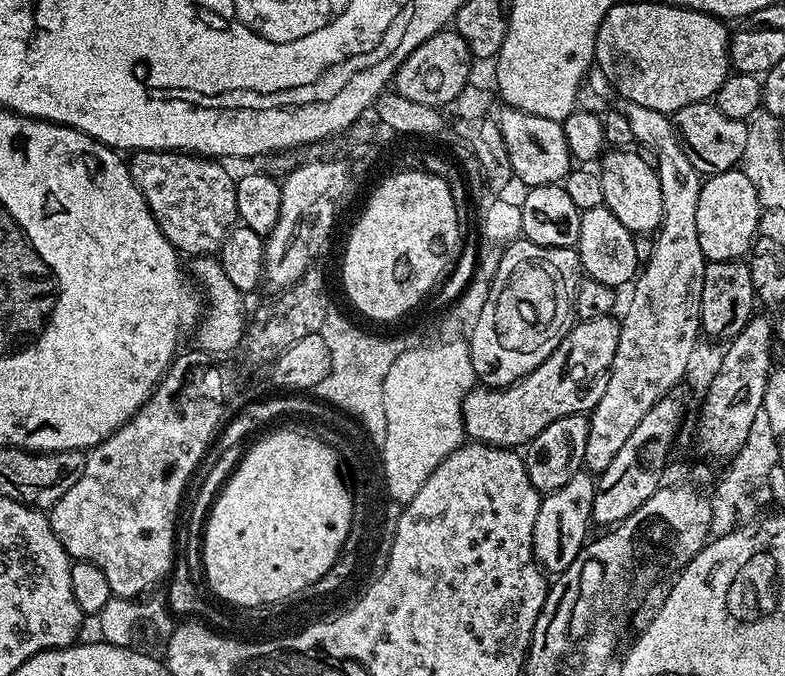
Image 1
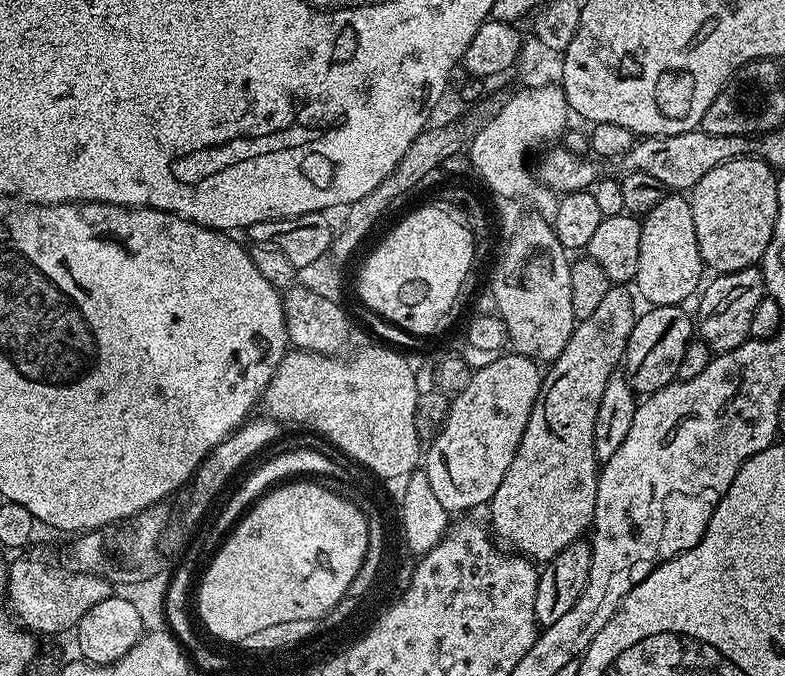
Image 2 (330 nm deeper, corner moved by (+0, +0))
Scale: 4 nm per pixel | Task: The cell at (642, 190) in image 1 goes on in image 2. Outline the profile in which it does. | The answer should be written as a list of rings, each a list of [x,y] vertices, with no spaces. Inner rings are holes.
[[[665,194],[658,206],[643,217],[640,229],[642,251],[638,253],[638,274],[634,281],[638,296],[640,291],[639,299],[649,300],[647,303],[652,306],[683,305],[692,295],[693,299],[705,279],[706,265],[698,250],[691,203],[683,195]]]

